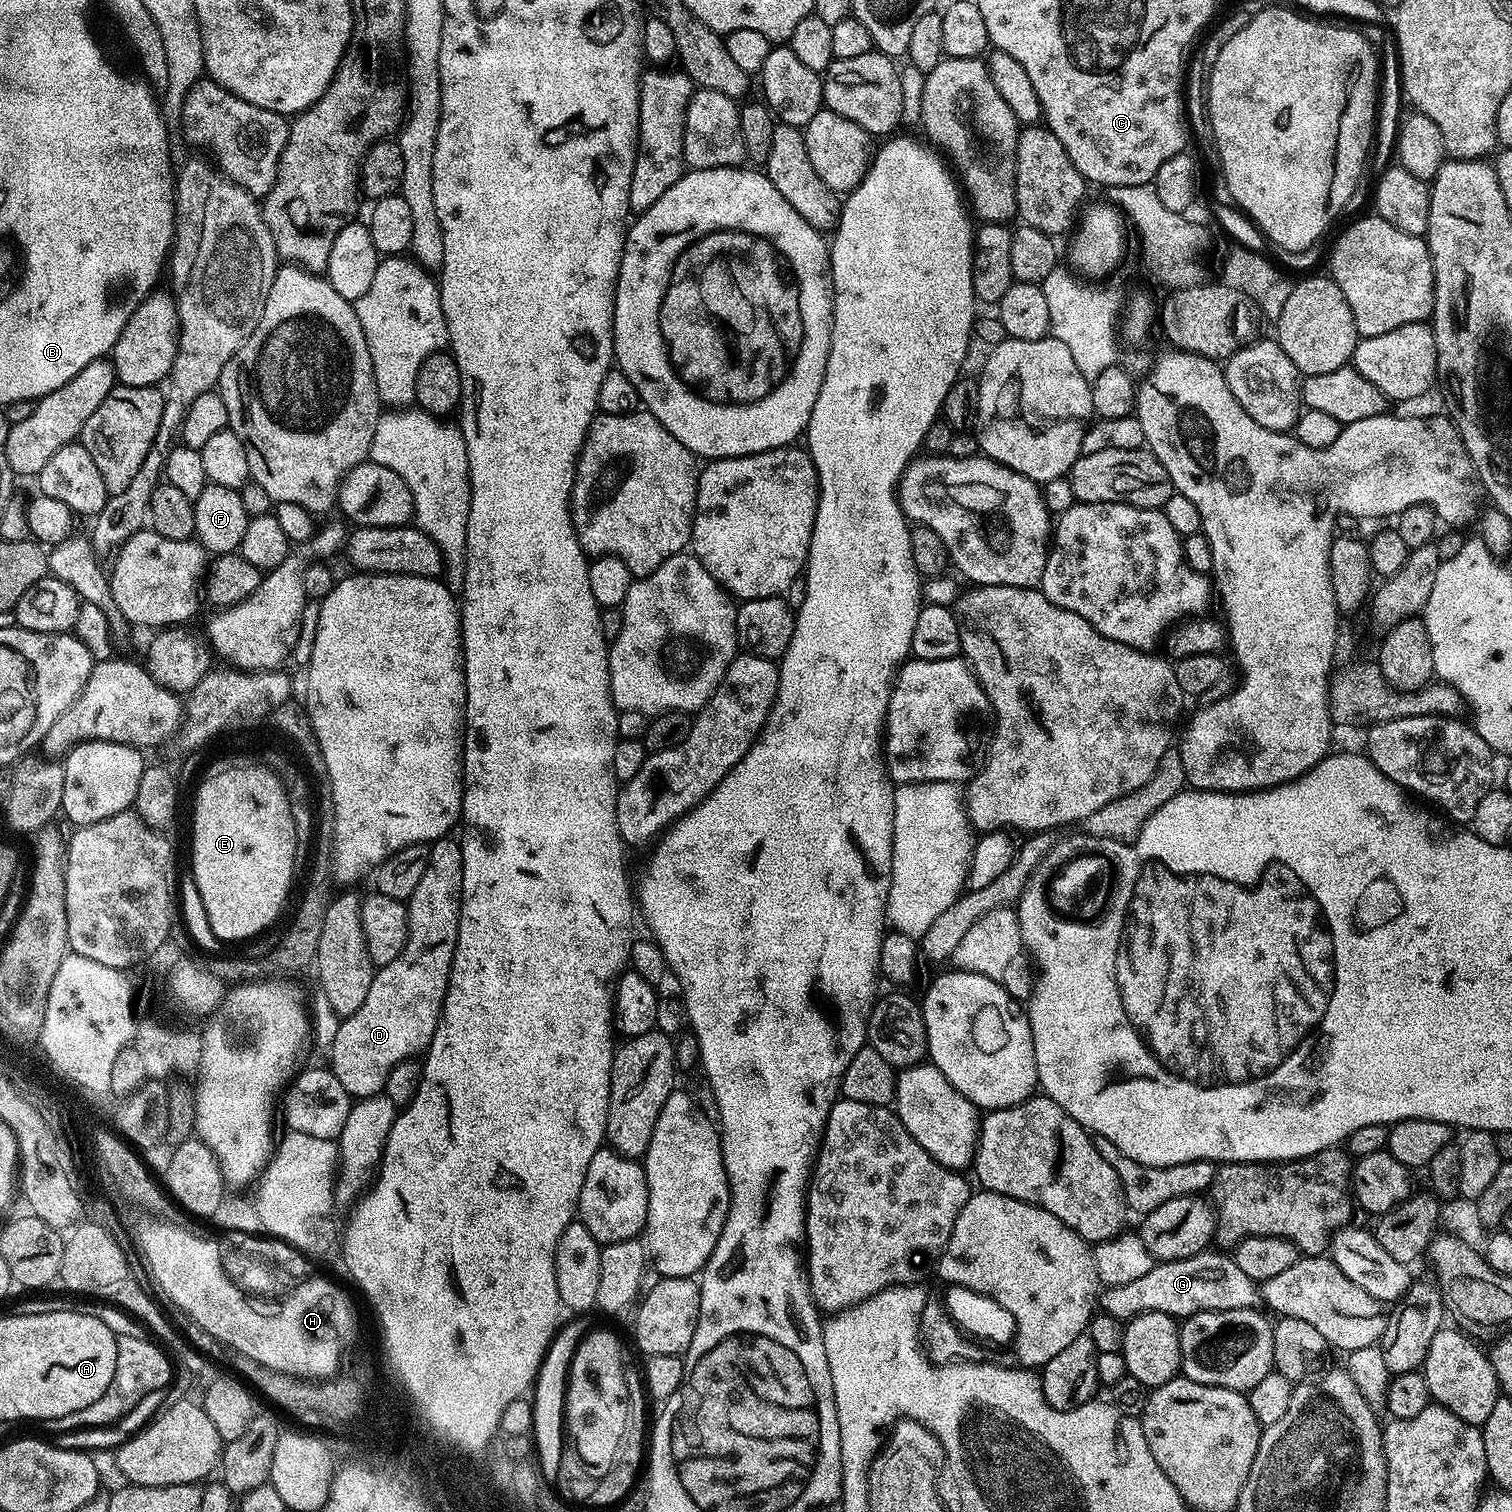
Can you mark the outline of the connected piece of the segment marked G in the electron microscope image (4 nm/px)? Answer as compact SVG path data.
M1205 1250L1197 1256L1181 1260L1153 1263L1152 1268L1142 1274L1142 1278L1126 1282L1126 1286L1105 1287L1098 1300L1099 1307L1125 1322L1143 1312L1161 1312L1167 1316L1187 1318L1195 1312L1256 1308L1257 1281L1246 1278L1246 1273L1232 1261L1231 1255L1220 1250L1212 1251Z

